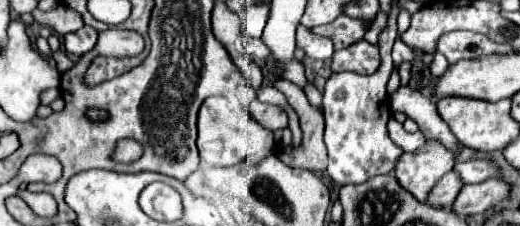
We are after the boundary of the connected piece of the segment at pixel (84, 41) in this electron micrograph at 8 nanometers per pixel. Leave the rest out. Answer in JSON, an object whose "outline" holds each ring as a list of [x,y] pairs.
{"outline":[[[83,26],[81,30],[65,36],[65,50],[73,56],[83,56],[85,52],[93,50],[95,44],[97,44],[97,32],[89,26]]]}

